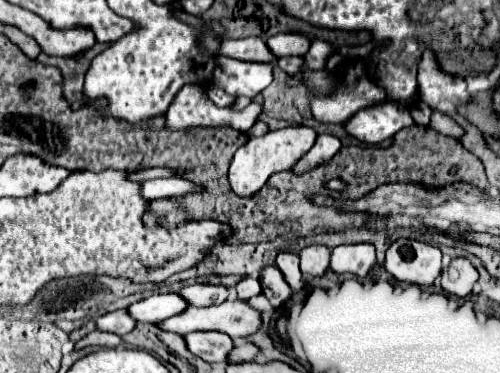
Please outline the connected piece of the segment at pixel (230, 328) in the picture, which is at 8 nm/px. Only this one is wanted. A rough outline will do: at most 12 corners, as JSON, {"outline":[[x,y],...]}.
{"outline":[[244,301],[188,307],[160,329],[250,337],[262,313]]}

